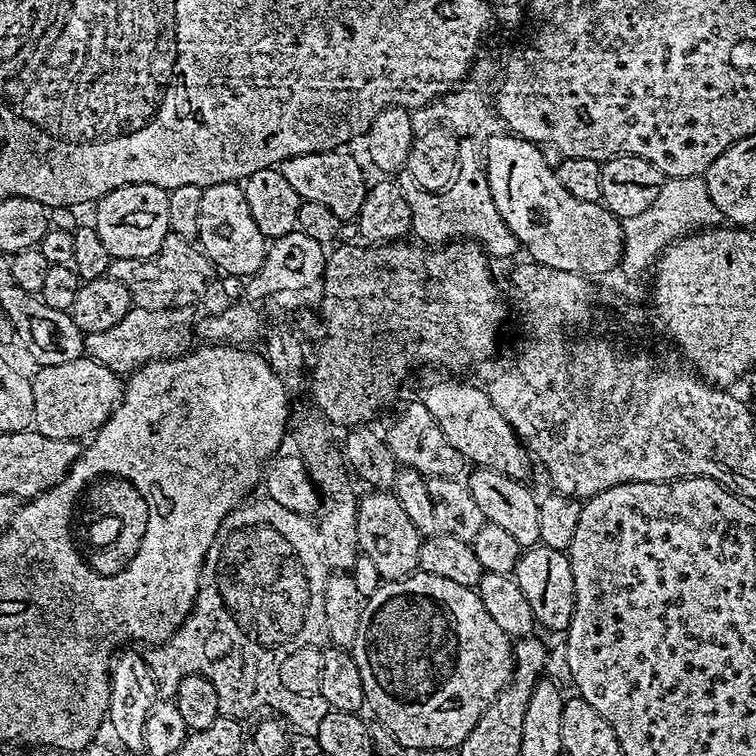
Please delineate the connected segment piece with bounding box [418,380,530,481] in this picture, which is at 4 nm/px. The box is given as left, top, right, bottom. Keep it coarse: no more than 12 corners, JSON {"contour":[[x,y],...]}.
{"contour":[[436,380],[418,400],[465,461],[529,479],[530,453],[491,395]]}

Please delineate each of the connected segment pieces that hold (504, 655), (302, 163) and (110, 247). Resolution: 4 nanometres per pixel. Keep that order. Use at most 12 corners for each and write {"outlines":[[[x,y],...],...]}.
{"outlines":[[[415,571],[364,601],[367,707],[459,749],[512,677],[479,591]],[[346,150],[296,155],[278,165],[301,199],[342,222],[368,189]],[[127,184],[95,201],[117,260],[153,256],[170,234],[168,196]]]}

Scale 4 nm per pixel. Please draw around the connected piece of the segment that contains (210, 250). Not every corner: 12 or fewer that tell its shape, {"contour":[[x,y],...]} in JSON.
{"contour":[[239,183],[196,204],[198,247],[213,269],[249,278],[266,237]]}

